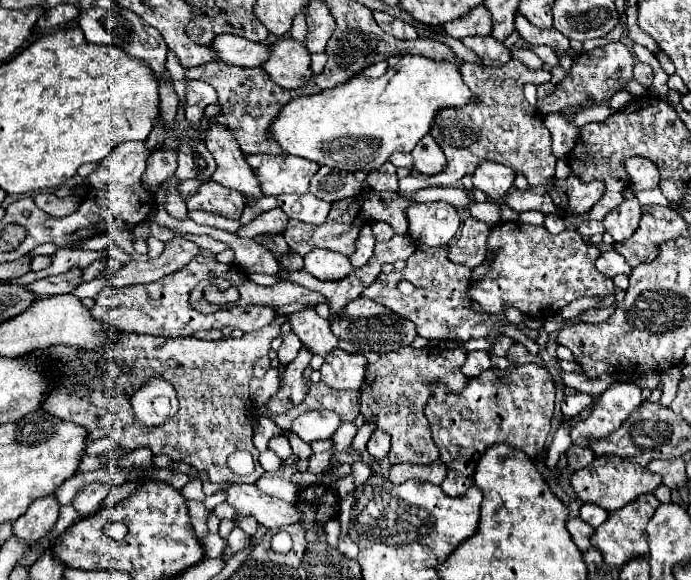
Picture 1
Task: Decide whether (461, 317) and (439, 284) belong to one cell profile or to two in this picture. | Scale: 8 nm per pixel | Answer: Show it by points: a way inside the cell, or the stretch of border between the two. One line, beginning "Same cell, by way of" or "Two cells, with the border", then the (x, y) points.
Same cell, by way of (448, 313)

